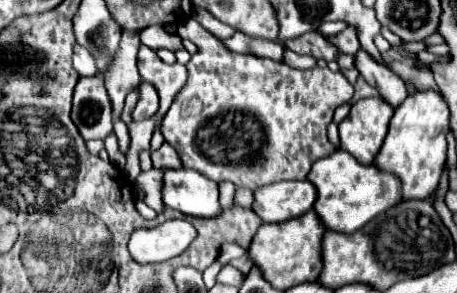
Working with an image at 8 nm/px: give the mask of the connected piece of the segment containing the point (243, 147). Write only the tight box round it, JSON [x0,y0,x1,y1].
[161,19,353,191]

